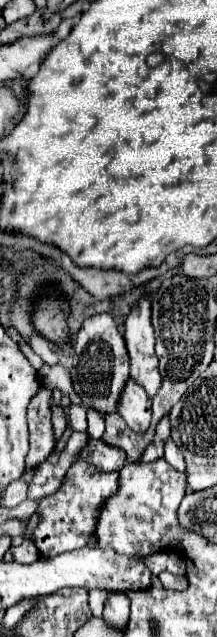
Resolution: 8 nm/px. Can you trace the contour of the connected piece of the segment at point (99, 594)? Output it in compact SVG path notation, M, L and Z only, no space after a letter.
M92 589L89 591L88 600L92 615L101 617L104 602L106 602L106 598L108 598L110 592L112 592L112 590L107 589Z

